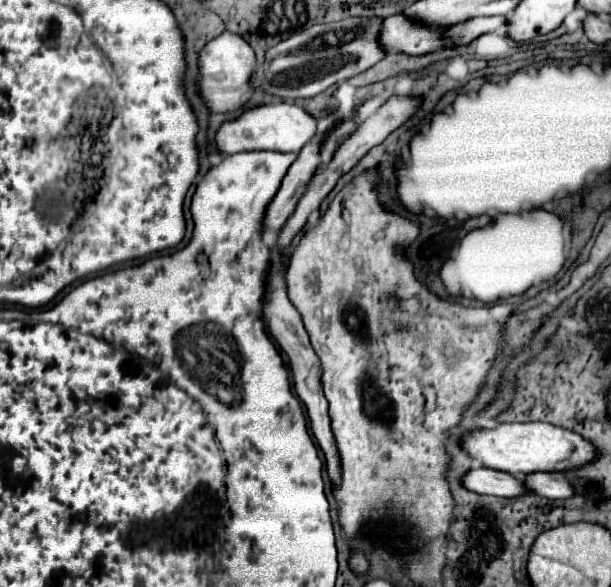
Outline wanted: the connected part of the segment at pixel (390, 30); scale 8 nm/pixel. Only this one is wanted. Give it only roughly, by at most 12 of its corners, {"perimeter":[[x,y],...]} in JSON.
{"perimeter":[[382,22],[378,42],[386,52],[420,56],[442,46],[442,30]]}

